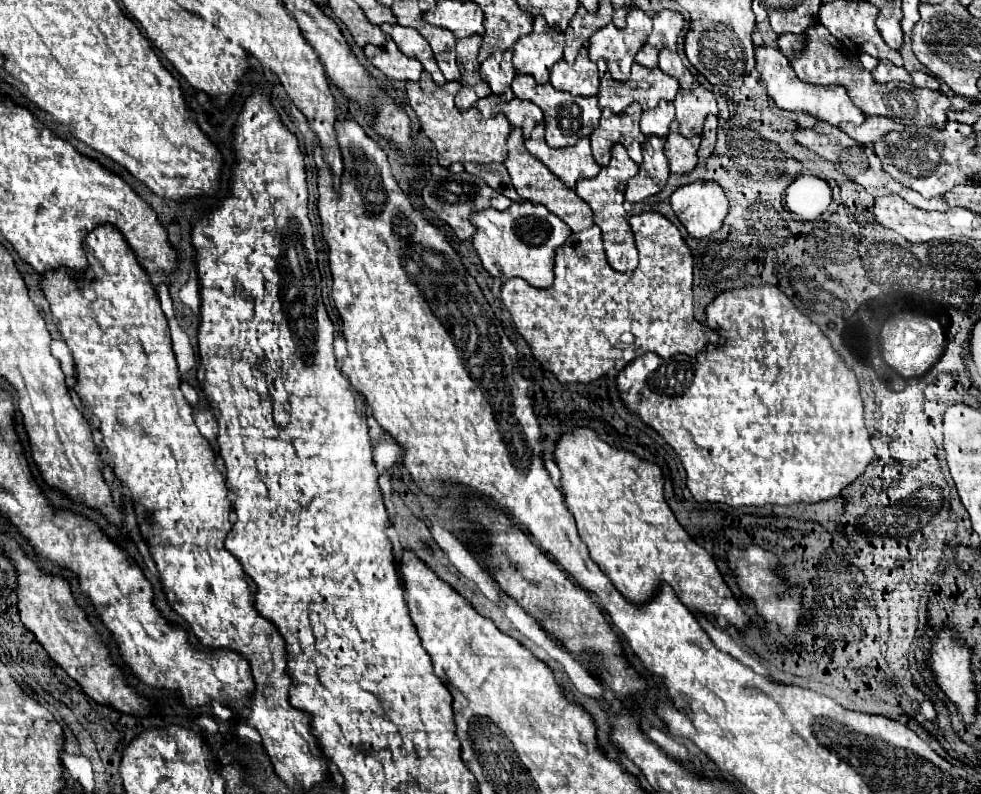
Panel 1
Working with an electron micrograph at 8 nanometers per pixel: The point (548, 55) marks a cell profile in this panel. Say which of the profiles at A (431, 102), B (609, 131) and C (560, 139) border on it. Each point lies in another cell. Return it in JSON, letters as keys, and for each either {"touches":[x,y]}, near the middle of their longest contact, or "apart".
{"A":"apart","B":"apart","C":{"touches":[532,78]}}

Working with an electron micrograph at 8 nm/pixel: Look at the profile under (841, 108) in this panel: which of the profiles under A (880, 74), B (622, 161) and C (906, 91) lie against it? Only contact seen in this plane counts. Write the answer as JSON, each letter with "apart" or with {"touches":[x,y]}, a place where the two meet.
{"A":"apart","B":"apart","C":{"touches":[821,84]}}

